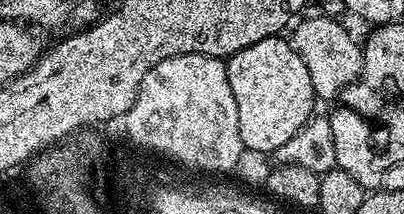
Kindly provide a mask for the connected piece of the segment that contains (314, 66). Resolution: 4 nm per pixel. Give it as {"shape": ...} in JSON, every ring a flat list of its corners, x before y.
{"shape":[[315,16,305,22,295,23,296,31,290,34,292,46,302,56,306,64,306,72,310,72,310,84,314,84,317,99,335,99,341,90,356,81,364,63,364,51,359,41,348,35,348,30,343,26,343,21,327,16]]}

